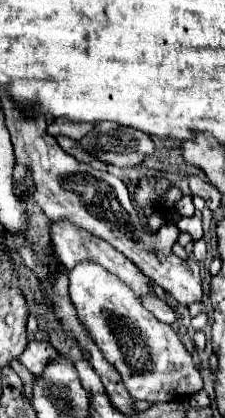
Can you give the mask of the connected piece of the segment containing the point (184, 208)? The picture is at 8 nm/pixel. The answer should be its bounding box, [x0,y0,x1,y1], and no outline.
[175,195,195,217]

